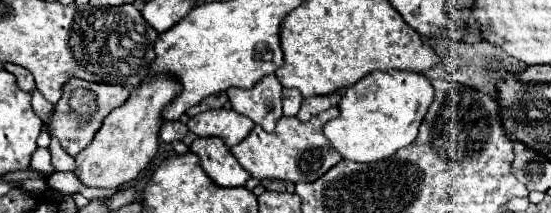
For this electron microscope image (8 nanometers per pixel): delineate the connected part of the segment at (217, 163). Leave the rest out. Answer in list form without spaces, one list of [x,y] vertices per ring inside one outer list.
[[[197,138],[189,150],[201,158],[201,166],[207,170],[207,176],[215,178],[215,184],[223,188],[245,186],[245,182],[251,178],[231,154],[223,138]]]

